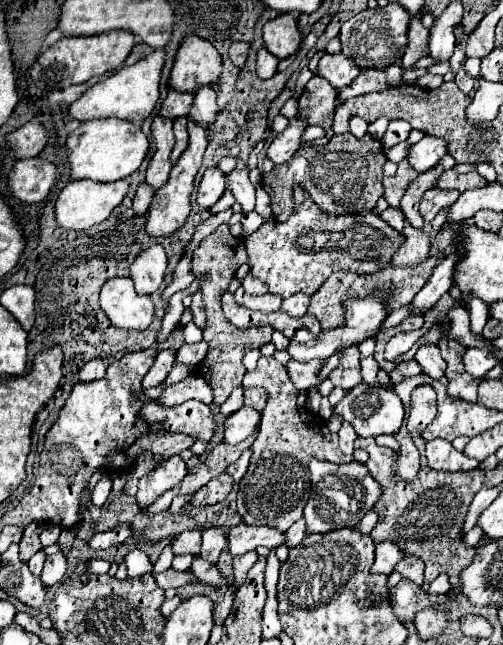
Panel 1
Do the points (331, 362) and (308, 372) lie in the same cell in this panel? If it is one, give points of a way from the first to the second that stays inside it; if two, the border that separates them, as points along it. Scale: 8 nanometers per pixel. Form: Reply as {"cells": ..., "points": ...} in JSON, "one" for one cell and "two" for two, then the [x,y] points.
{"cells":"two","points":[[319,382],[318,374],[320,373],[322,366],[324,365],[324,360]]}

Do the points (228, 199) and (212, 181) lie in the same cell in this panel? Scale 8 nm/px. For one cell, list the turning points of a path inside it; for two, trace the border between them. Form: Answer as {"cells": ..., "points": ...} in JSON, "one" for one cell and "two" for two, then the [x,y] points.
{"cells":"two","points":[[208,210],[213,205],[215,205],[217,201],[219,201],[221,195],[223,195],[227,187]]}

